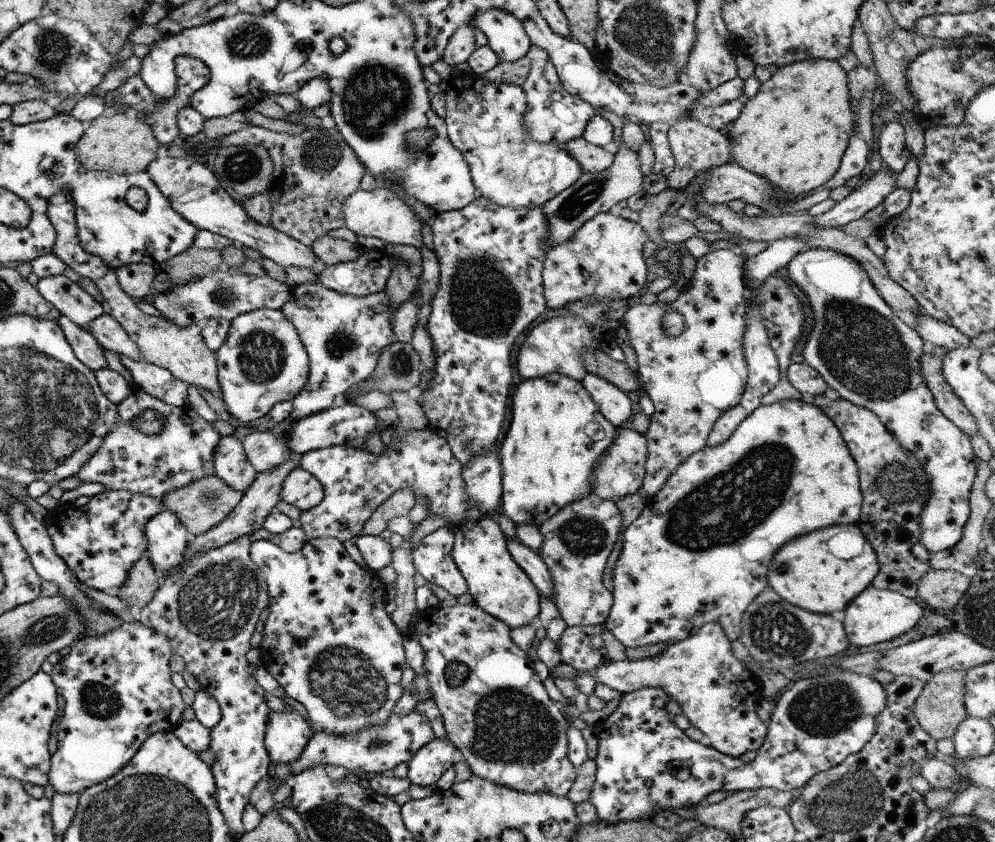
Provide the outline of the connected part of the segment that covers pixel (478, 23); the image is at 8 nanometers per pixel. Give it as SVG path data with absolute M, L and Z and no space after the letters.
M484 10L468 20L470 26L486 35L487 45L496 52L501 62L516 62L527 56L531 47L522 22L506 10Z

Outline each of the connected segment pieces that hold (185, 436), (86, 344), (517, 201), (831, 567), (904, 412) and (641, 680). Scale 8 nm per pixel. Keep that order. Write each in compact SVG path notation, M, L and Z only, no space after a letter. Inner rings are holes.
M132 389L131 393L117 404L117 410L120 420L106 434L98 452L75 474L82 483L98 482L106 491L128 490L132 494L162 499L164 494L172 490L184 488L200 478L215 474L214 450L222 436L188 404L172 406L144 391ZM146 410L158 412L166 420L162 424L162 434L148 436L134 428L132 420Z
M60 315L57 322L60 324L68 344L72 347L74 356L80 362L83 362L93 371L107 368L108 362L106 362L106 356L104 356L104 348L90 332L82 330L80 326L74 324L64 315Z
M458 75L448 83L445 90L447 135L450 142L462 153L470 167L471 177L479 196L488 198L496 206L508 208L538 208L572 186L583 170L561 145L536 142L528 134L524 124L526 114L526 93L521 86L514 84L494 84L483 75Z
M838 524L824 530L812 530L812 534L794 538L774 554L768 568L767 581L780 598L804 610L831 615L836 610L844 610L845 606L873 584L880 564L869 542L864 544L863 552L859 556L848 560L834 556L828 549L826 542L843 531L840 526L842 525Z
M806 248L794 255L787 268L788 278L806 294L814 312L814 329L810 330L801 353L805 363L817 370L827 386L838 396L860 408L872 410L888 432L902 444L902 448L916 456L916 460L924 466L930 488L928 502L920 514L920 542L929 553L934 554L955 547L962 538L971 511L969 498L976 478L976 455L967 434L938 410L934 396L922 378L920 356L924 354L923 339L916 329L894 315L891 306L880 296L862 264L851 256L832 249Z
M719 622L706 623L696 635L670 645L664 652L644 658L642 660L605 661L592 672L578 671L574 682L586 696L595 694L595 685L605 684L617 690L622 695L632 693L644 688L660 688L670 696L671 700L678 702L682 708L682 714L690 720L691 726L704 732L710 740L710 746L719 750L722 754L740 757L744 752L757 751L768 732L767 723L762 722L756 714L756 708L761 701L761 687L758 679L742 666L743 664L732 654L731 641L724 634L724 629Z

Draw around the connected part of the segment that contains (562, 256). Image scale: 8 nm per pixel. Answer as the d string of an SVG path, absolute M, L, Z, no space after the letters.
M600 212L585 222L572 240L550 248L544 259L542 280L546 306L552 310L567 308L570 302L592 296L596 300L629 299L640 295L648 269L642 255L648 236L638 222Z

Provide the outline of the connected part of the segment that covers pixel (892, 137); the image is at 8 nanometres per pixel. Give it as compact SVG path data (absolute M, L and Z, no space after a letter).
M886 121L881 128L876 148L884 166L899 175L908 164L910 150L904 141L904 128L898 121Z

